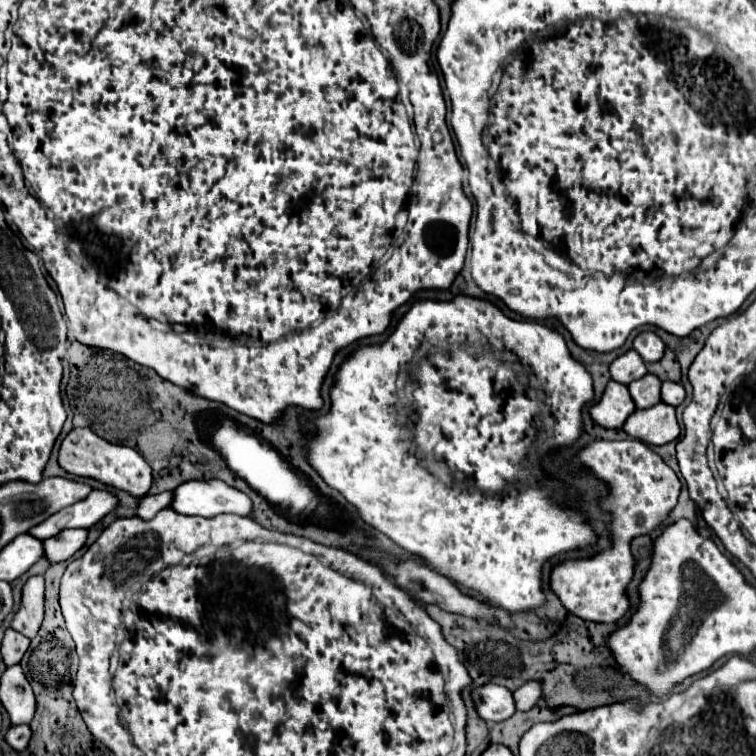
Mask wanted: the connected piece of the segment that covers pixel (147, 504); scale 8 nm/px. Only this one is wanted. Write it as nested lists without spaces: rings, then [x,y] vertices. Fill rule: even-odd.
[[[164,491],[164,493],[158,493],[158,495],[148,495],[146,499],[142,499],[140,509],[138,509],[136,515],[142,517],[142,519],[150,519],[150,517],[154,517],[160,509],[168,507],[172,501],[174,501],[174,491]]]

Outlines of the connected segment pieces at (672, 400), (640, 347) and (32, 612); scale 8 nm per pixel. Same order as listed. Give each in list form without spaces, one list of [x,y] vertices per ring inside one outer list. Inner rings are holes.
[[[666,381],[662,383],[662,401],[666,401],[668,405],[678,407],[686,397],[686,391],[682,387],[682,383],[674,383],[674,381]]]
[[[642,331],[634,339],[634,349],[640,353],[644,361],[658,361],[664,355],[664,341],[654,333],[654,331]]]
[[[30,577],[22,589],[22,603],[18,613],[14,615],[12,629],[26,637],[34,637],[44,619],[44,577]]]

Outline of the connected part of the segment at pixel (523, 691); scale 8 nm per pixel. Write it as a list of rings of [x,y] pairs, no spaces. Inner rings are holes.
[[[528,681],[520,689],[514,691],[516,709],[518,711],[530,711],[538,703],[540,697],[542,697],[542,685],[538,681]]]

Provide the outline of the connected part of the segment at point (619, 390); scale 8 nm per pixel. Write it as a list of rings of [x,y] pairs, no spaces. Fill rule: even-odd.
[[[610,381],[602,399],[590,409],[590,415],[598,425],[602,425],[606,429],[614,429],[614,427],[622,427],[626,417],[634,409],[636,409],[636,405],[632,401],[628,387],[618,381]]]

